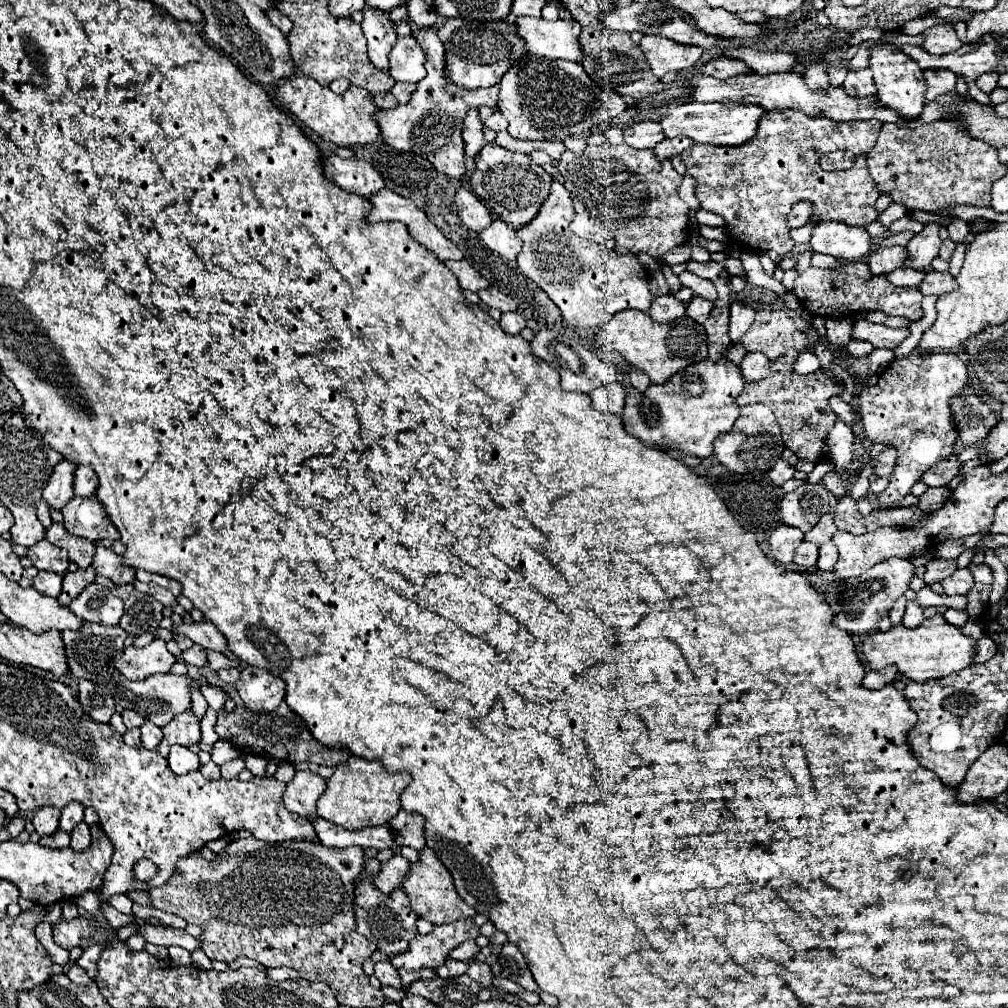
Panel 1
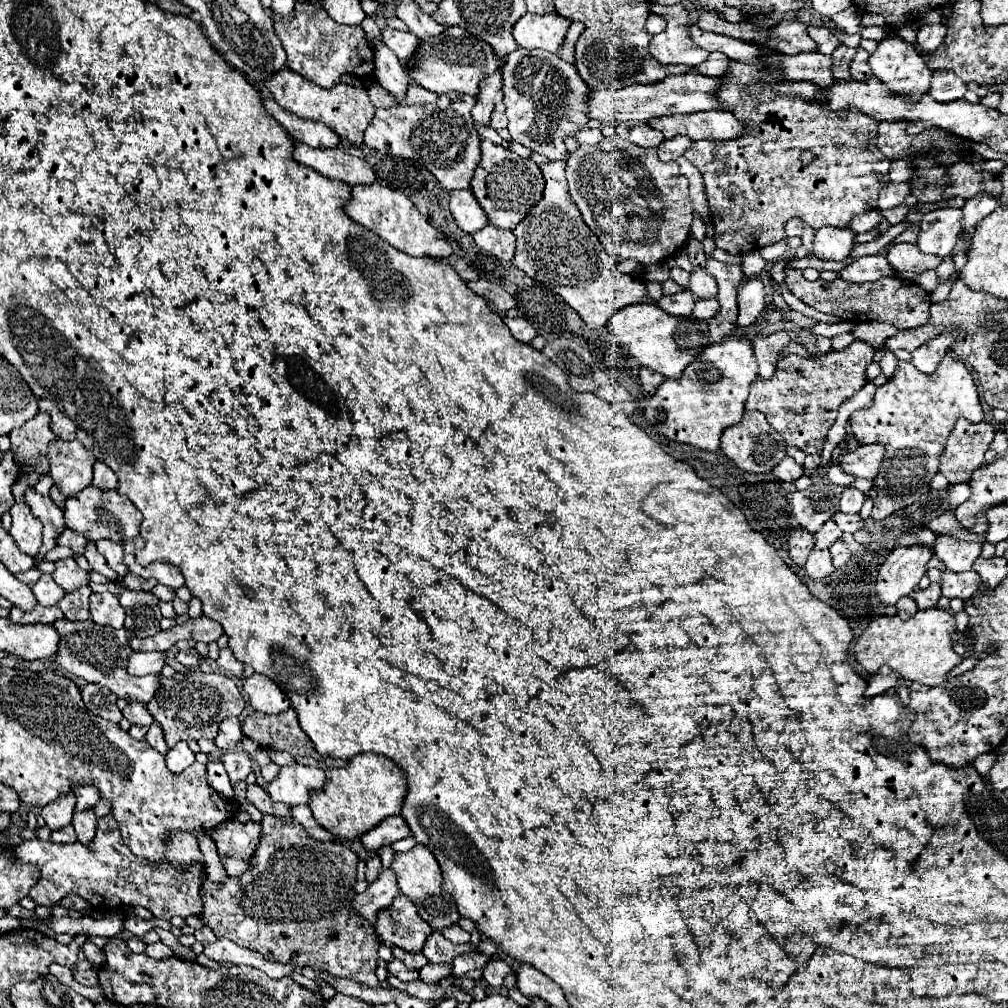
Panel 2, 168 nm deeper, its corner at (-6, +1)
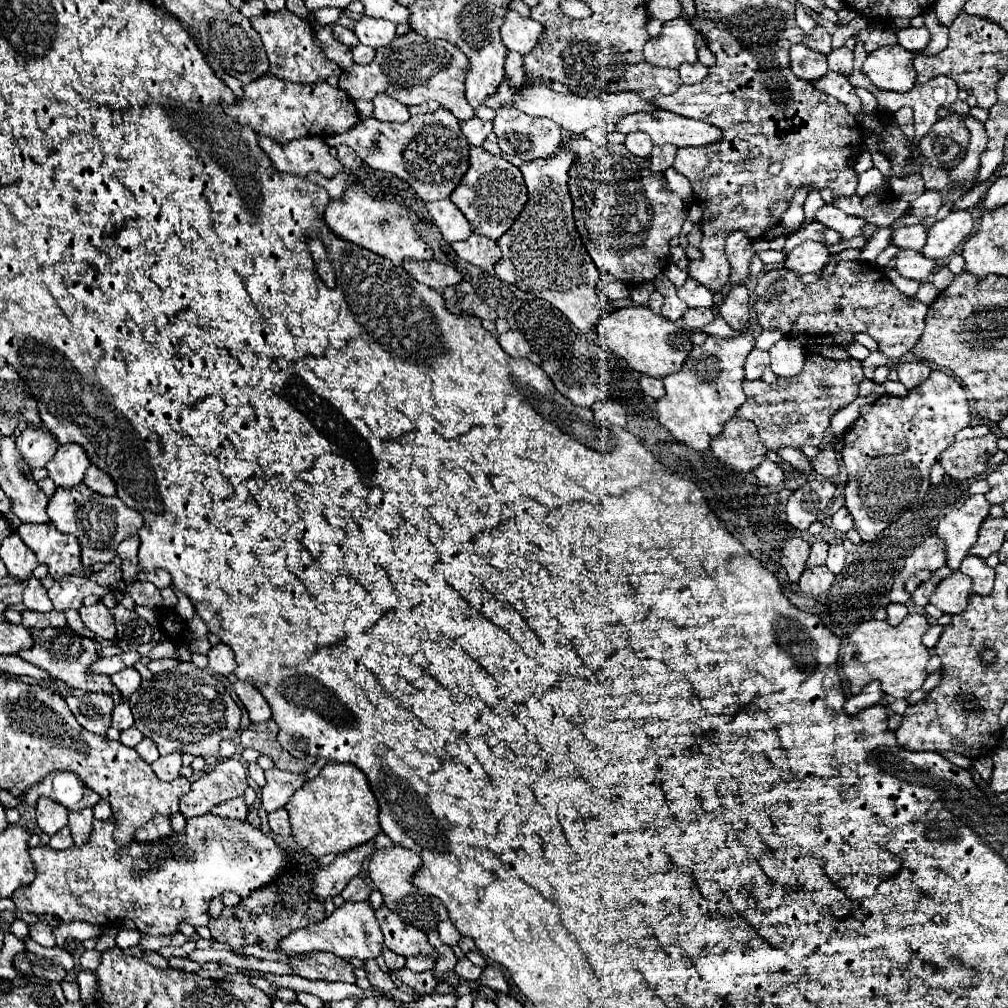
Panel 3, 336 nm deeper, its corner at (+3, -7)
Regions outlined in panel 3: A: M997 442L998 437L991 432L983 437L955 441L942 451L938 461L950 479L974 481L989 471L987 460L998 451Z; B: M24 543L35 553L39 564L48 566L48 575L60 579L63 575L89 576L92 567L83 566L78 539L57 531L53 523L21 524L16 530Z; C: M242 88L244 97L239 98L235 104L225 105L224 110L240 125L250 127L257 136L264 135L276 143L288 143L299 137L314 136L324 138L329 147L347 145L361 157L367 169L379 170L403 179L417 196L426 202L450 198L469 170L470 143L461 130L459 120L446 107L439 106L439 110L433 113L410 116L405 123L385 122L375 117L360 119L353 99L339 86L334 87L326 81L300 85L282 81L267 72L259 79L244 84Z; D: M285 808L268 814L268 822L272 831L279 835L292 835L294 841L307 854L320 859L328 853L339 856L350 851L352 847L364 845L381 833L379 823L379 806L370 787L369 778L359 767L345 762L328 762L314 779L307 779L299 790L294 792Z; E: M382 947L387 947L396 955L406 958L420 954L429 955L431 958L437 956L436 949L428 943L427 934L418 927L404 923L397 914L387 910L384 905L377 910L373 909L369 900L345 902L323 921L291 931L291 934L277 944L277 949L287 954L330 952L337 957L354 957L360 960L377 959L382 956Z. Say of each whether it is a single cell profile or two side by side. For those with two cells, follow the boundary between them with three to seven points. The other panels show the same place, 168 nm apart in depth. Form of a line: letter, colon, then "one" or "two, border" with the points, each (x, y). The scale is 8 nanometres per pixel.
A: one
B: one
C: two, border (360, 119), (348, 130), (329, 135), (325, 139)
D: two, border (283, 808), (288, 814), (291, 834)
E: two, border (375, 909), (374, 914), (383, 935), (382, 944), (384, 946)

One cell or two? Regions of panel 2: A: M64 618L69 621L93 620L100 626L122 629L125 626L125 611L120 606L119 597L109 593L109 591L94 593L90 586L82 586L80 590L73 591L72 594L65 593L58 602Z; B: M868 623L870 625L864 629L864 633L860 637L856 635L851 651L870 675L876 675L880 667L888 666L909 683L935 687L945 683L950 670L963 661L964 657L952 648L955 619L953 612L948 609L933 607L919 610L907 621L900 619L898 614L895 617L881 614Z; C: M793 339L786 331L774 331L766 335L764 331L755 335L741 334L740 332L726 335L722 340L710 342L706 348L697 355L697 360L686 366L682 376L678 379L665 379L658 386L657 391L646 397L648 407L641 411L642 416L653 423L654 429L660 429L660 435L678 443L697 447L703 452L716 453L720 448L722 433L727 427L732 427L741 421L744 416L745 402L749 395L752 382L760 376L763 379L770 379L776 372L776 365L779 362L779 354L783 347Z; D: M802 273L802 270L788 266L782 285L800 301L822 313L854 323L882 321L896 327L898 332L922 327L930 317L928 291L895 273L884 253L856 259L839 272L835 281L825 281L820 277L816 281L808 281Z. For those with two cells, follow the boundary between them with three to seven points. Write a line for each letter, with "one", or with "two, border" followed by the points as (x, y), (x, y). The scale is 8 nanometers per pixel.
A: two, border (93, 592), (88, 598), (91, 619)
B: one
C: two, border (752, 337), (751, 342), (753, 354), (757, 362), (758, 376)
D: two, border (895, 273), (869, 281), (848, 281), (844, 278), (839, 278)

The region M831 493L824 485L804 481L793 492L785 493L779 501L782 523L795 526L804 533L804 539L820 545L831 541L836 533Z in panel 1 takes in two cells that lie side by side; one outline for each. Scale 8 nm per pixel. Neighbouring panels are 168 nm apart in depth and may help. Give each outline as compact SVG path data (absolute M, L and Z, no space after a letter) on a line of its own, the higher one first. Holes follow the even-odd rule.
M804 481L793 492L785 493L779 501L782 523L795 526L803 533L812 530L821 516L832 510L831 493L821 483Z
M827 513L821 516L820 521L810 530L804 533L804 539L820 545L831 541L833 534L837 531L836 523L834 523L833 513Z

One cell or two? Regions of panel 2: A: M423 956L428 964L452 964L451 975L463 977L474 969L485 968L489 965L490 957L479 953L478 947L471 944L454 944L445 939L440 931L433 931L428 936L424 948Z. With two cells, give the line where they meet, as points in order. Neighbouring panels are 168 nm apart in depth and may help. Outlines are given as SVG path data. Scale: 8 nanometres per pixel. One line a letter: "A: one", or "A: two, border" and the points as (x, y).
A: two, border (477, 949), (463, 952), (452, 963)

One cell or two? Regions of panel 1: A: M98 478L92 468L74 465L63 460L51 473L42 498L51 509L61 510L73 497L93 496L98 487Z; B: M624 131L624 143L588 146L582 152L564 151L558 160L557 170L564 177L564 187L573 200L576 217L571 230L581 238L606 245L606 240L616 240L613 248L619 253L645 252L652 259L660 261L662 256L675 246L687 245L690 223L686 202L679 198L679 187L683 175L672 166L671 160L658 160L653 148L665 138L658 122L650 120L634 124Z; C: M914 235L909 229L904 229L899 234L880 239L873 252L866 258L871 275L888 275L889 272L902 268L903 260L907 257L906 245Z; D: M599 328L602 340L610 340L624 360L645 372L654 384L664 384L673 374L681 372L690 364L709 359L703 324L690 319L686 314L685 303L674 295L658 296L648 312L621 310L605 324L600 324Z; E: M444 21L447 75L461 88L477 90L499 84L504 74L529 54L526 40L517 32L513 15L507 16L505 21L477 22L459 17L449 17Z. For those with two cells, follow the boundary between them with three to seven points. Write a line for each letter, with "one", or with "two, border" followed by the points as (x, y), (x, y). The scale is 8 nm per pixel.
A: two, border (76, 465), (73, 469), (72, 478), (74, 496)
B: two, border (624, 143), (634, 148), (652, 149)
C: two, border (876, 246), (902, 245), (905, 247)
D: two, border (647, 312), (653, 320), (660, 323), (669, 322), (685, 314)
E: one

